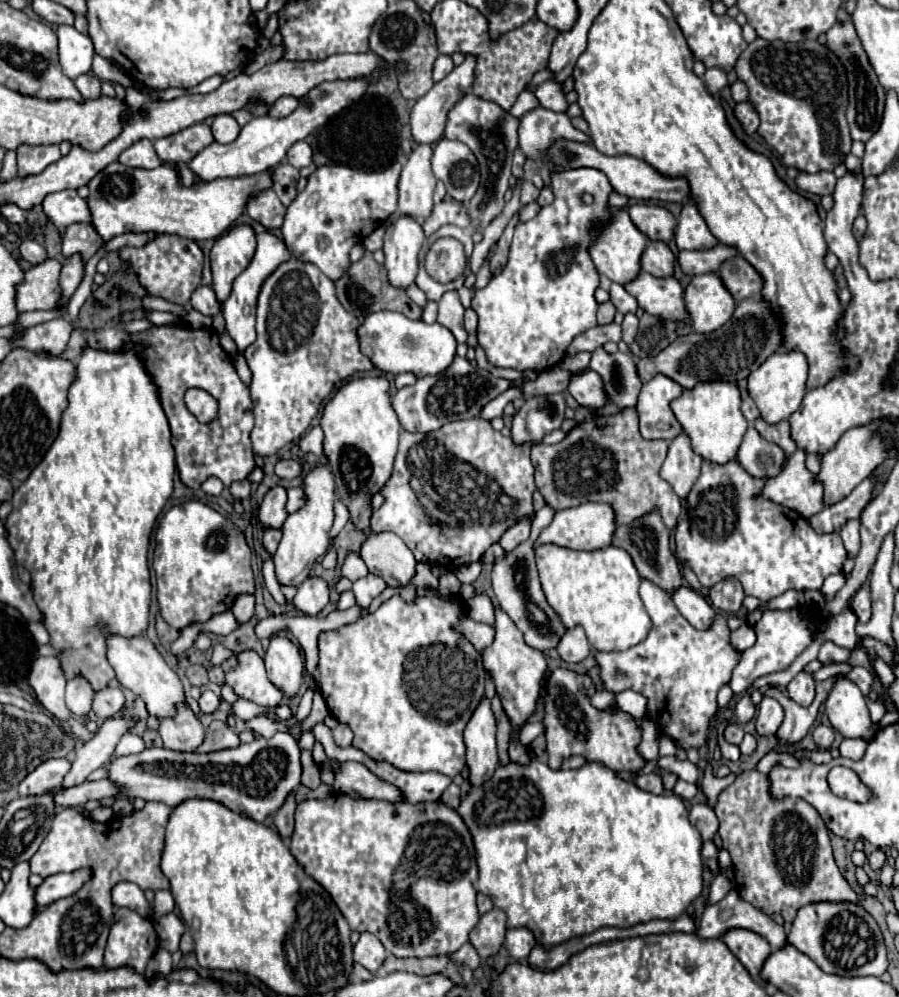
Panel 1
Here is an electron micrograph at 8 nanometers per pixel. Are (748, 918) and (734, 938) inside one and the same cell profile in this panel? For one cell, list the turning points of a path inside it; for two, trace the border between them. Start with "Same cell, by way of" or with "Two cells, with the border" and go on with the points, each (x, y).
Two cells, with the border (721, 938), (723, 933), (726, 933), (729, 929), (742, 927), (743, 929), (749, 929), (749, 931), (755, 931), (755, 933), (758, 933), (767, 940)

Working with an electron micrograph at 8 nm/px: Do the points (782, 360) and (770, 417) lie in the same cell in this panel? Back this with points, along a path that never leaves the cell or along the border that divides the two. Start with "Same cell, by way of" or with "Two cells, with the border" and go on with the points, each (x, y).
Same cell, by way of (776, 371)

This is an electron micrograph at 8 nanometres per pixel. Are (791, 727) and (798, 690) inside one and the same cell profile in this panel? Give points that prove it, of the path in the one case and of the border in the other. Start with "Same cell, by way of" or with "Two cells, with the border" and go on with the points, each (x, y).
Two cells, with the border (786, 688), (789, 697), (795, 703), (803, 707), (809, 707), (816, 697), (816, 682)

